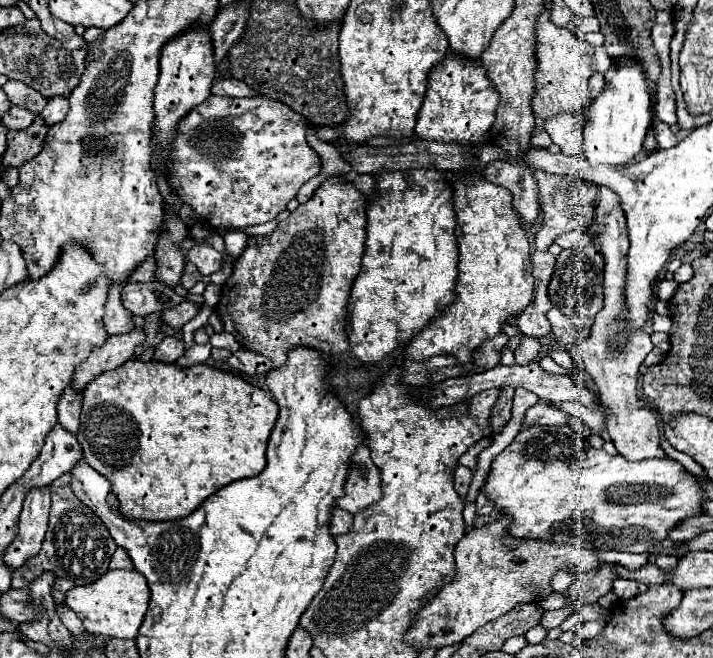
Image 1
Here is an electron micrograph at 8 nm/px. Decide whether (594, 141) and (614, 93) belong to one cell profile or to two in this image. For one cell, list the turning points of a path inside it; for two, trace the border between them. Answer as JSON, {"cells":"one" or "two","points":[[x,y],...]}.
{"cells":"one","points":[[613,130]]}

